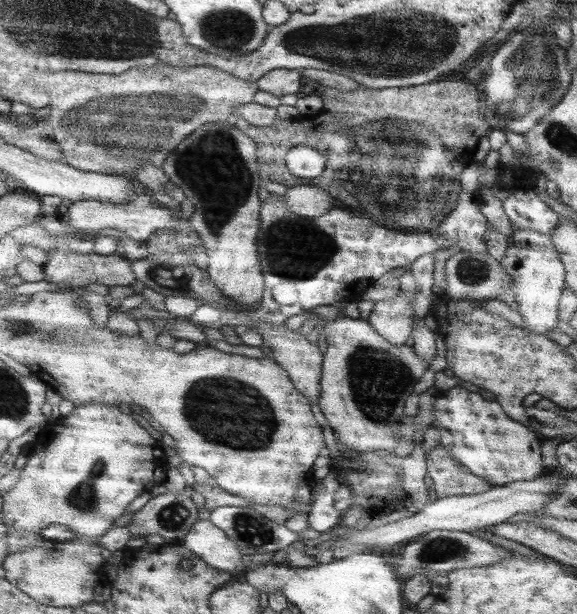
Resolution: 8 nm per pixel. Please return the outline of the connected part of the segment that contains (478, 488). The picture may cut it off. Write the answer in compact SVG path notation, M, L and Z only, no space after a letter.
M436 447L428 453L428 467L438 499L454 495L478 495L494 489L494 483L488 483L486 479L466 471L466 467L462 467L462 463L458 463L458 459L454 459L454 455L442 447Z

